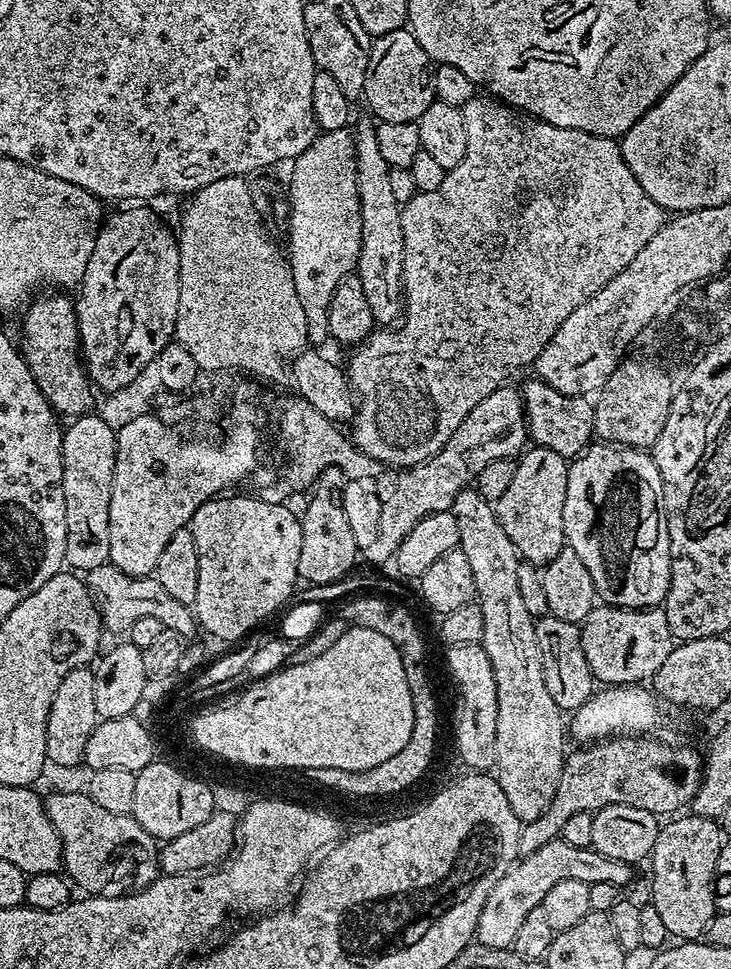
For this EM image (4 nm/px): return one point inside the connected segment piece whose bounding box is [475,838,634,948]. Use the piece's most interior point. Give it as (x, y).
(510, 899)

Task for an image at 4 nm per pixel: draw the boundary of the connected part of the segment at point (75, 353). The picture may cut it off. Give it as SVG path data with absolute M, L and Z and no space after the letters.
M39 296L27 305L28 313L24 316L24 360L53 412L67 418L91 413L94 385L82 359L80 324L76 321L73 297L71 300L68 296Z

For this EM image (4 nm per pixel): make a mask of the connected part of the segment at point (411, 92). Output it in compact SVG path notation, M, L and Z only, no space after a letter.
M407 27L390 30L390 34L382 34L372 40L370 56L372 61L366 70L362 100L363 103L368 103L369 110L373 112L371 115L381 124L386 122L416 123L416 119L426 111L426 106L430 106L434 99L434 68L426 50L418 46L418 38L414 38L414 34Z

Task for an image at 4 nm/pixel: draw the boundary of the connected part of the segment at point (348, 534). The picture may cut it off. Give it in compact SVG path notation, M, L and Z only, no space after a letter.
M336 467L322 470L319 479L316 480L311 489L312 497L308 500L304 512L300 516L302 526L302 554L298 554L298 577L304 580L308 586L323 586L343 581L349 575L348 572L358 561L358 549L354 542L354 533L350 531L350 522L347 514L344 513L344 471Z

